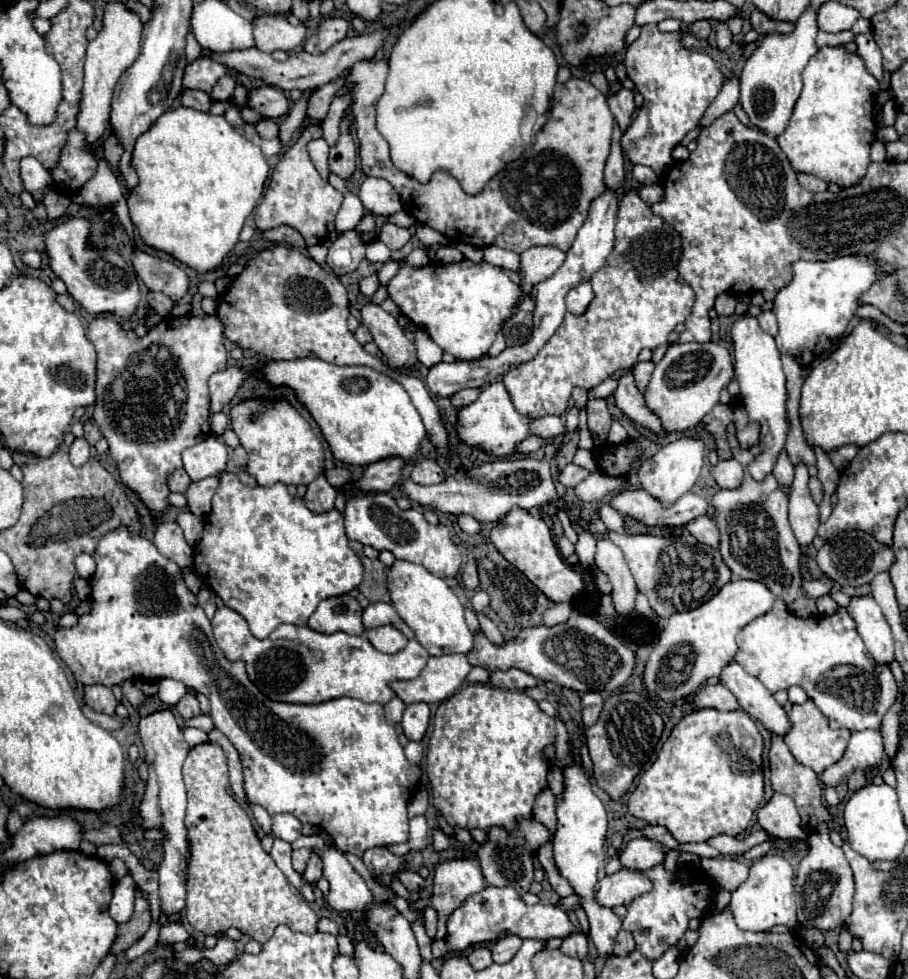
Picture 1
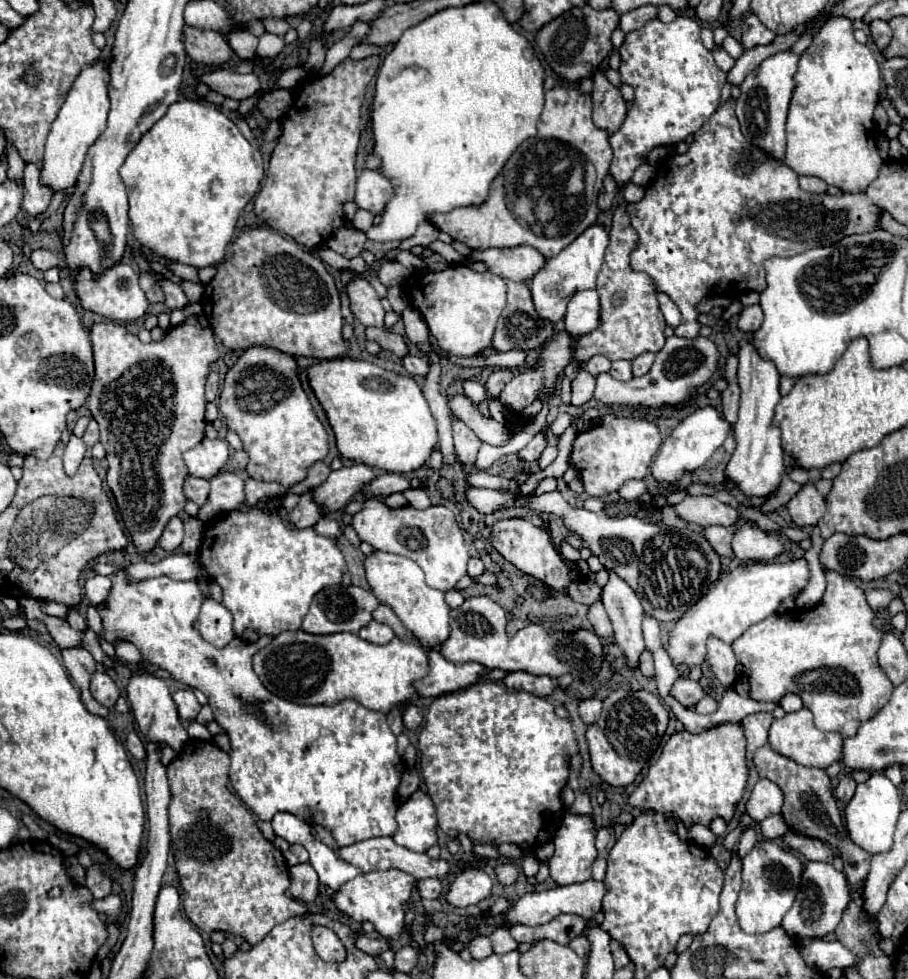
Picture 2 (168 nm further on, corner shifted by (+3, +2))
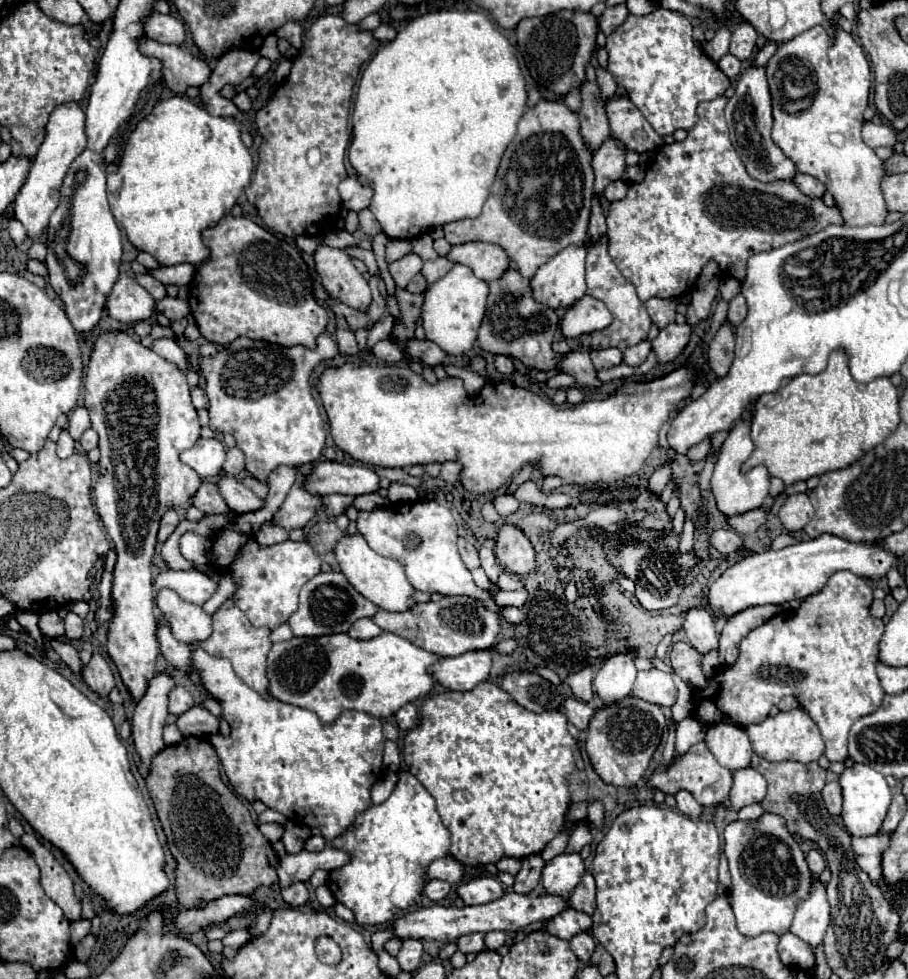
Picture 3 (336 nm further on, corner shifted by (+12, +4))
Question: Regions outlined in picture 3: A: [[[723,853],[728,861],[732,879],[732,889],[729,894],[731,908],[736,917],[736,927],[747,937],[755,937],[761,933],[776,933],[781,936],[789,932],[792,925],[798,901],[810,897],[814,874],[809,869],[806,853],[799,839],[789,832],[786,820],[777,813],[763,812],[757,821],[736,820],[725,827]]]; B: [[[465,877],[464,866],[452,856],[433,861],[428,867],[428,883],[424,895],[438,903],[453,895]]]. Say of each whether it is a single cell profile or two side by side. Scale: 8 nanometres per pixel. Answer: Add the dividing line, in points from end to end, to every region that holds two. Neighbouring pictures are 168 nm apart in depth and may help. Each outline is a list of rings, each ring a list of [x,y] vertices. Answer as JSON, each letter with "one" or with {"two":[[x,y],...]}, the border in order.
{"A":"one","B":{"two":[[428,880],[430,878],[447,880],[454,887]]}}

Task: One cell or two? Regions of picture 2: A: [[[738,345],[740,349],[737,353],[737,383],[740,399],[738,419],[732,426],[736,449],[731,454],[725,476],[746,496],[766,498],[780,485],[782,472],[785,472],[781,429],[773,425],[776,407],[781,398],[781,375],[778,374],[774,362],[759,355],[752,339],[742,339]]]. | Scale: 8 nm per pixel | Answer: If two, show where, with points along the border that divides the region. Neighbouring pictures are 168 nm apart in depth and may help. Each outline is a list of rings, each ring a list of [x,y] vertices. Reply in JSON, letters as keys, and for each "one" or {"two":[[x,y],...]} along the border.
{"A":"one"}

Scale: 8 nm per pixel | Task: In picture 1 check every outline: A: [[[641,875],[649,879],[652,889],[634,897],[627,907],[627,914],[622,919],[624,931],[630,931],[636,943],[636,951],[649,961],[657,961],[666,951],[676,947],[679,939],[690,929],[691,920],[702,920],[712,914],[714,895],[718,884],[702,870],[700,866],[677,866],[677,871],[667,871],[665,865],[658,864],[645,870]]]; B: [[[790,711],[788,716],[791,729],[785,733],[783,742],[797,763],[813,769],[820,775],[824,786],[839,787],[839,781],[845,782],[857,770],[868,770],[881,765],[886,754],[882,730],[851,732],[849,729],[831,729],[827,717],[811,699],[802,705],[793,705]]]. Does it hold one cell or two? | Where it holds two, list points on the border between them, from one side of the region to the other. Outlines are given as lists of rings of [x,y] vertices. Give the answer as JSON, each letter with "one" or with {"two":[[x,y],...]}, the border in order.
{"A":"one","B":{"two":[[852,732],[840,758],[820,775]]}}

